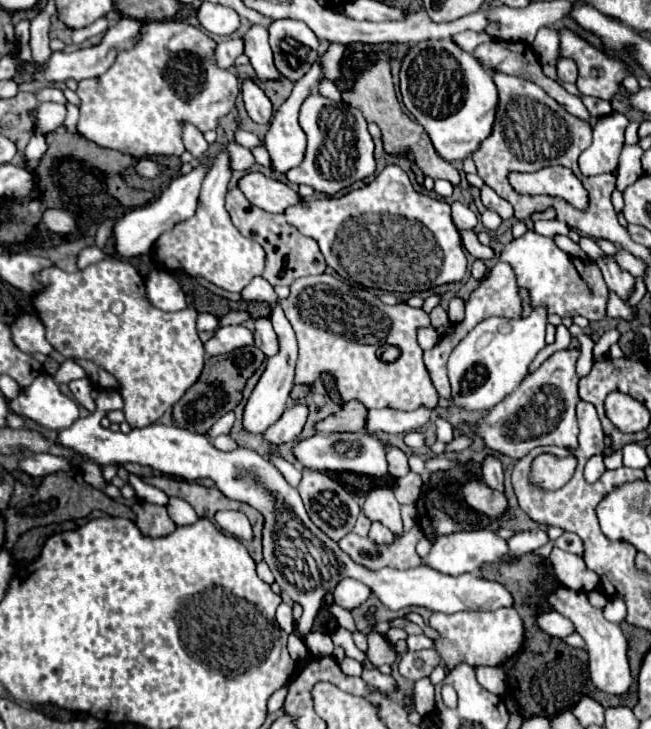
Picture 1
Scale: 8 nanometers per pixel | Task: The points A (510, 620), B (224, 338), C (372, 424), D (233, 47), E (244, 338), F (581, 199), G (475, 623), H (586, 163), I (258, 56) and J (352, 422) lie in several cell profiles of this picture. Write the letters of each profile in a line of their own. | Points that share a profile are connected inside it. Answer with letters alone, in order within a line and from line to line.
A G
B E
C
D
F
H
I
J

